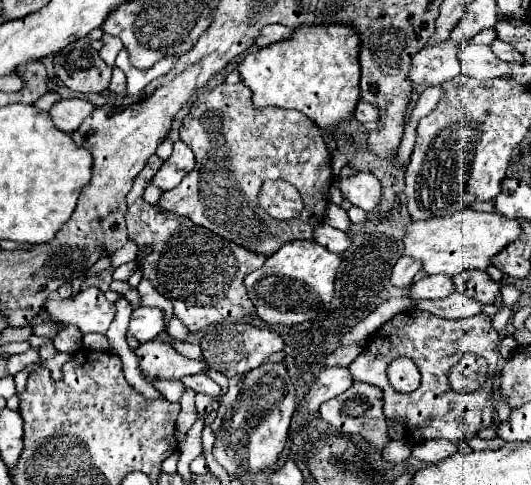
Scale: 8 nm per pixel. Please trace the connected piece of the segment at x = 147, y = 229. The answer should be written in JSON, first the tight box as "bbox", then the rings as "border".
{"bbox":[127,154,265,332],"border":[[[153,154],[141,174],[135,178],[131,192],[127,194],[127,230],[129,240],[143,250],[151,246],[151,252],[143,258],[141,270],[157,292],[167,296],[173,304],[173,316],[179,318],[191,332],[203,332],[211,324],[219,322],[241,322],[245,318],[255,318],[253,302],[249,300],[243,278],[261,268],[265,256],[253,254],[243,246],[237,246],[207,228],[193,224],[189,218],[175,216],[149,204],[143,198],[143,190],[151,184],[151,178],[161,168],[163,160]]]}

